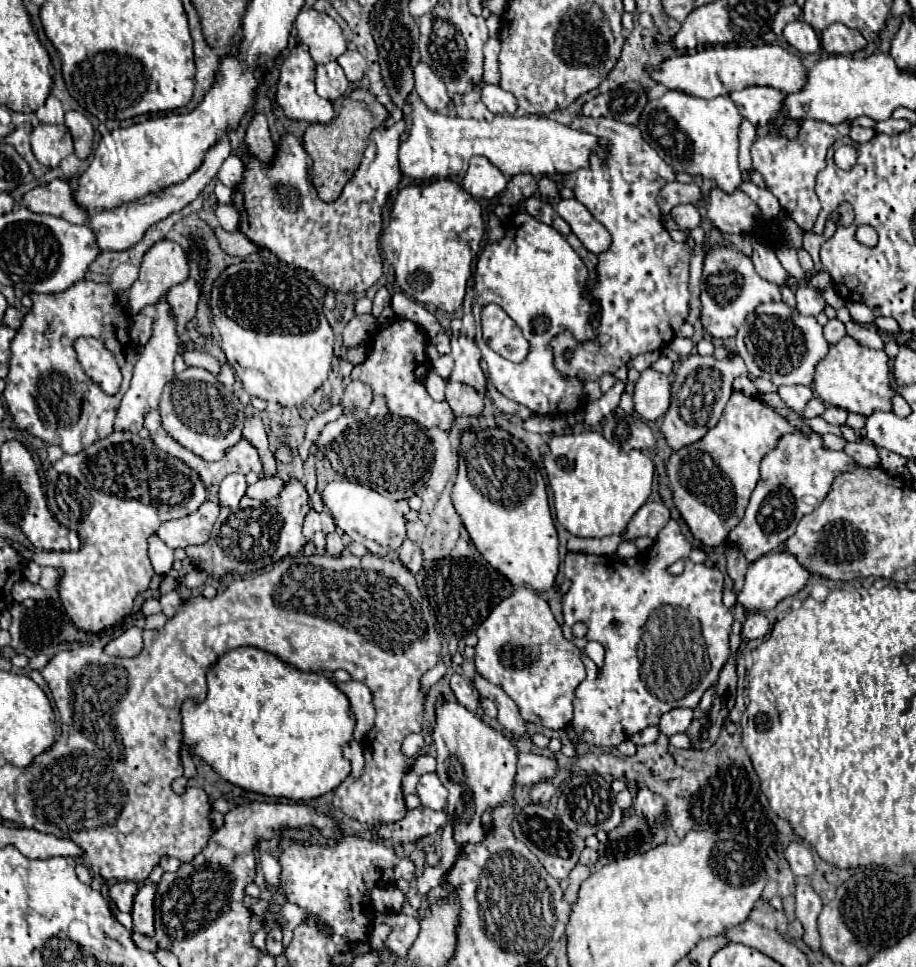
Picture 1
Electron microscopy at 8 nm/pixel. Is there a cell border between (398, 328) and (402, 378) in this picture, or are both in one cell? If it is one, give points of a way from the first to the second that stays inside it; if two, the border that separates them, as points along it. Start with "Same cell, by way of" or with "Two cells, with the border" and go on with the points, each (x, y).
Same cell, by way of (403, 371)

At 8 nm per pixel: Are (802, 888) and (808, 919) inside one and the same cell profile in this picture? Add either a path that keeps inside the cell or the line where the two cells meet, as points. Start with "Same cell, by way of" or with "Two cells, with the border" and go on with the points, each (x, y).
Same cell, by way of (799, 894)

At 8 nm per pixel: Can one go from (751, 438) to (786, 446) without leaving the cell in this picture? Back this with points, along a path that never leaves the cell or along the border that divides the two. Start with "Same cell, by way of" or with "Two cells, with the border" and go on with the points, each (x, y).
Two cells, with the border (743, 518), (749, 497), (760, 479), (761, 461), (769, 451), (772, 451), (777, 446), (777, 441), (783, 435), (794, 433), (798, 430)

